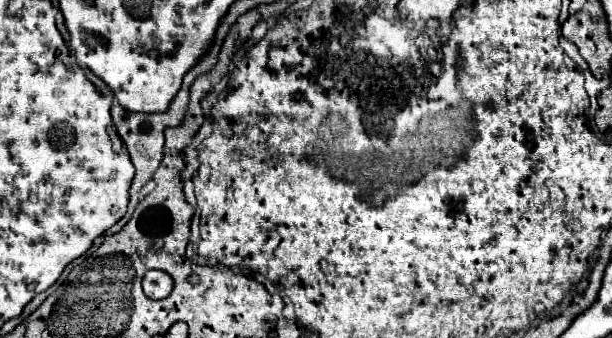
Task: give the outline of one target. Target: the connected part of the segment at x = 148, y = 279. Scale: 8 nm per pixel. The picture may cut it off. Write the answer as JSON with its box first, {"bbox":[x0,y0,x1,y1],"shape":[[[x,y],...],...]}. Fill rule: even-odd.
{"bbox":[142,270,172,300],"shape":[[[150,270],[144,280],[142,280],[142,288],[144,294],[152,300],[162,300],[172,292],[172,278],[166,272],[158,272],[158,270]]]}

